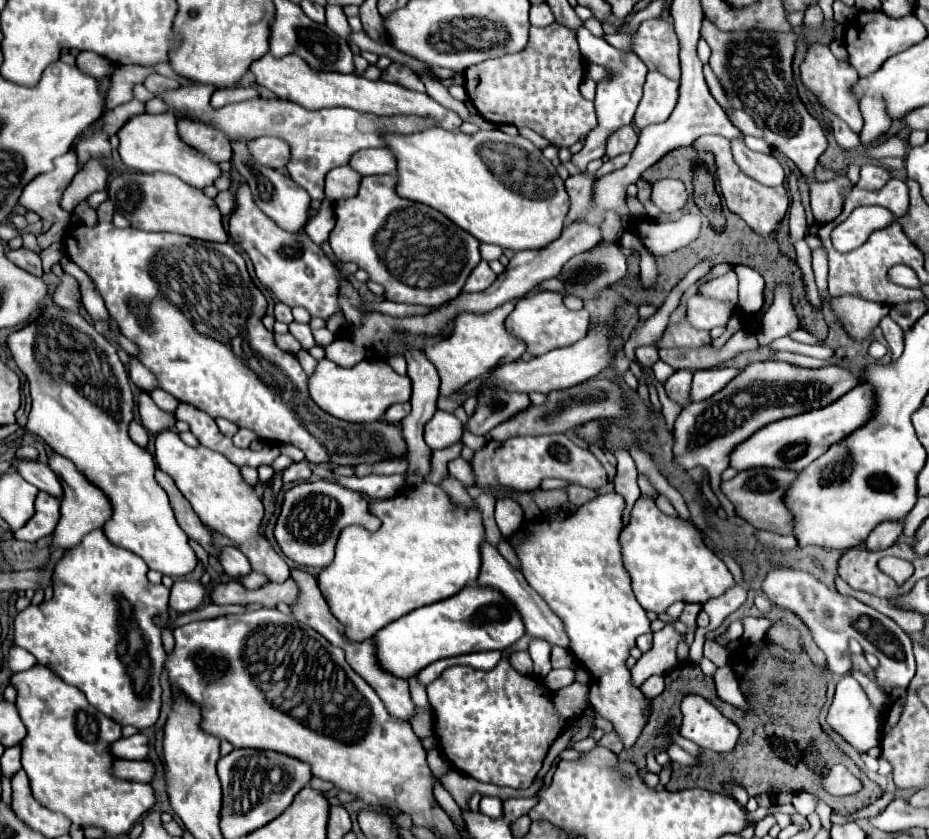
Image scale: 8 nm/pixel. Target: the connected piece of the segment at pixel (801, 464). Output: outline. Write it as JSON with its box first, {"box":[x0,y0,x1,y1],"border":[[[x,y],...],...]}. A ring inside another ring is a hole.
{"box":[729,385,873,471],"border":[[[857,385],[845,397],[837,399],[833,405],[813,411],[801,413],[797,417],[781,419],[761,427],[749,439],[739,443],[729,455],[729,467],[737,471],[753,469],[753,467],[769,467],[769,469],[789,469],[789,471],[803,471],[811,461],[821,457],[833,443],[841,441],[855,429],[859,429],[873,411],[873,395],[867,385]]]}

